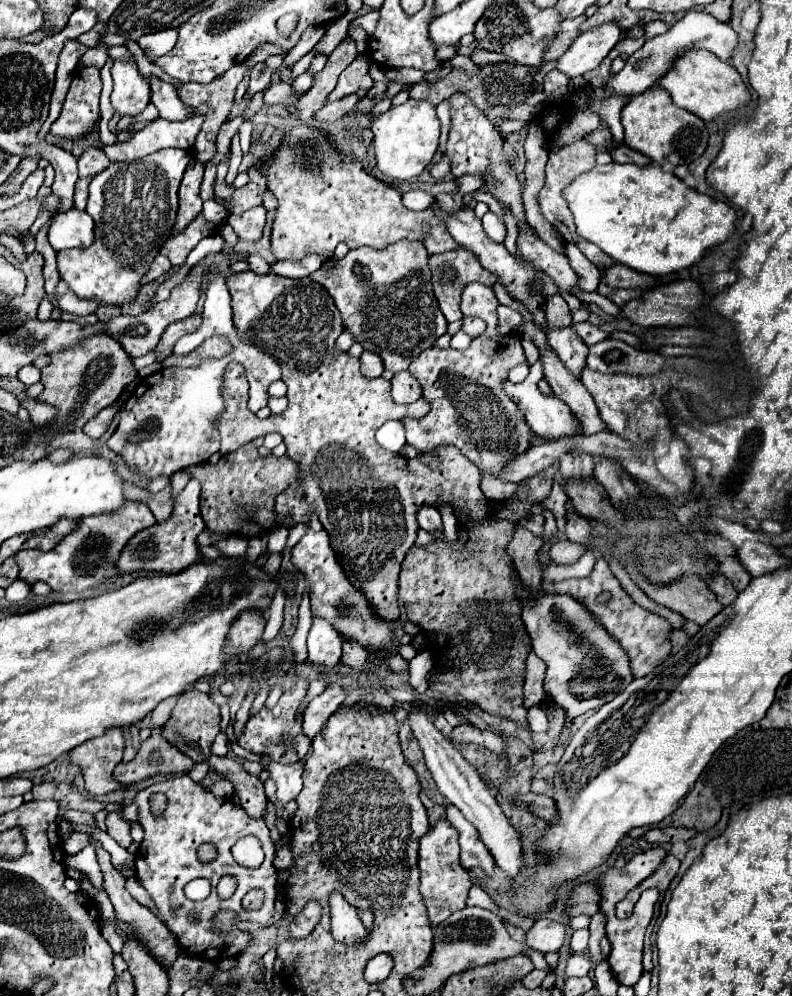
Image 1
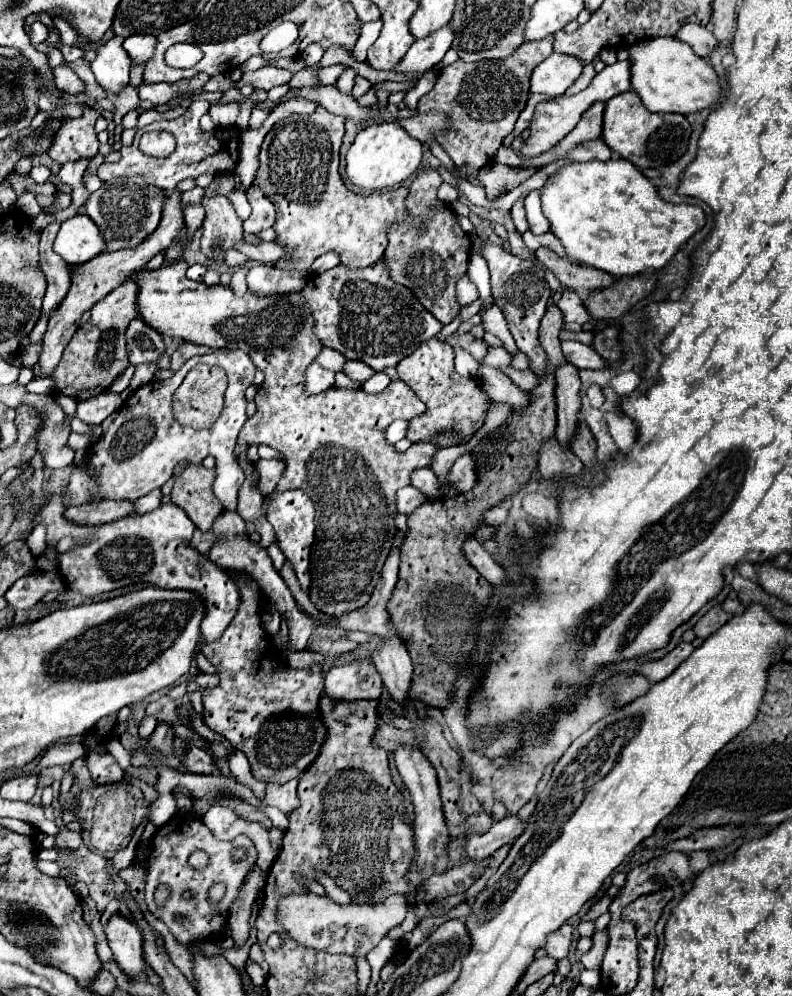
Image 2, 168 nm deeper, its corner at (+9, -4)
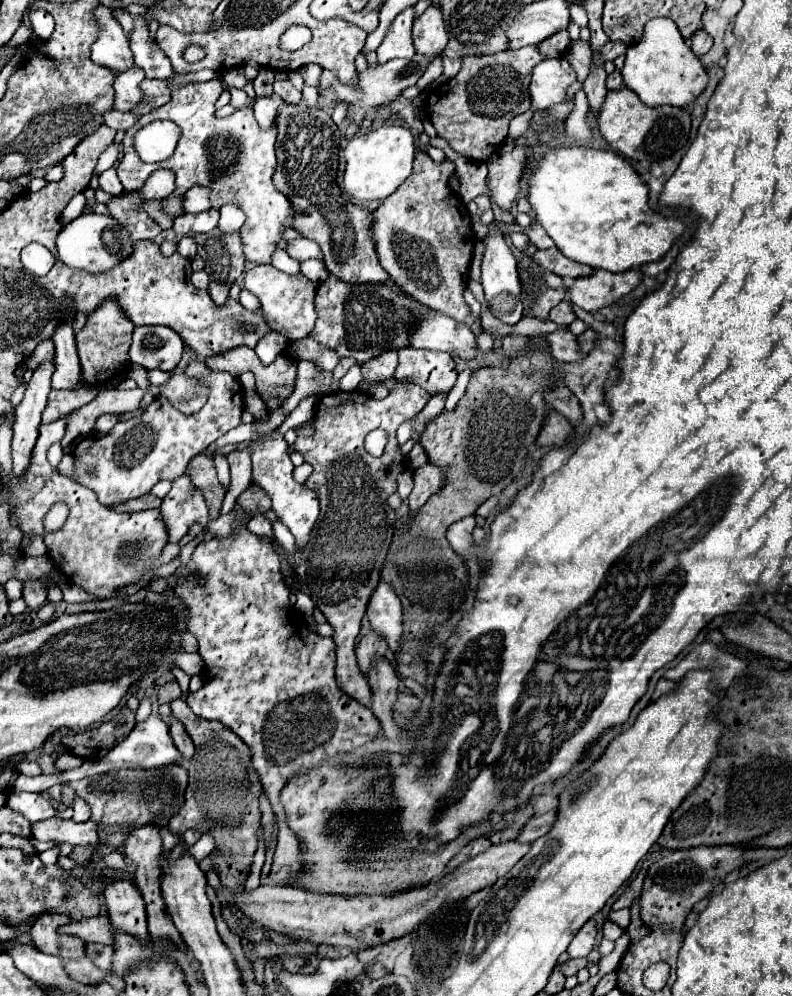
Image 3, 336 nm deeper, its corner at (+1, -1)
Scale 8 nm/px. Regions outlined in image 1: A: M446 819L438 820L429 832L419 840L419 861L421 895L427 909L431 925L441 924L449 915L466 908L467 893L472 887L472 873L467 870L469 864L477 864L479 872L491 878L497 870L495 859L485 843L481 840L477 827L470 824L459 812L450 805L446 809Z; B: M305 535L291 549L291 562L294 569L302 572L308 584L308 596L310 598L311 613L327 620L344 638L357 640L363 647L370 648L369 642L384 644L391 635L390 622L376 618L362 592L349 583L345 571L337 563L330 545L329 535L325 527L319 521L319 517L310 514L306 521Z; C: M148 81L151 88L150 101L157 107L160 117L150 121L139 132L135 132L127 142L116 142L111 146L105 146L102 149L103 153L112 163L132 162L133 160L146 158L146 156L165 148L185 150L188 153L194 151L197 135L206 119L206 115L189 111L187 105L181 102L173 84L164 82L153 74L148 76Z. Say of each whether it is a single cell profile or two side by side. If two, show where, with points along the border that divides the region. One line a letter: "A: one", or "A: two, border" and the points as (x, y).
A: two, border (446, 818), (458, 832), (459, 862), (467, 866)
B: one
C: two, border (193, 112), (187, 117), (177, 120), (159, 117)

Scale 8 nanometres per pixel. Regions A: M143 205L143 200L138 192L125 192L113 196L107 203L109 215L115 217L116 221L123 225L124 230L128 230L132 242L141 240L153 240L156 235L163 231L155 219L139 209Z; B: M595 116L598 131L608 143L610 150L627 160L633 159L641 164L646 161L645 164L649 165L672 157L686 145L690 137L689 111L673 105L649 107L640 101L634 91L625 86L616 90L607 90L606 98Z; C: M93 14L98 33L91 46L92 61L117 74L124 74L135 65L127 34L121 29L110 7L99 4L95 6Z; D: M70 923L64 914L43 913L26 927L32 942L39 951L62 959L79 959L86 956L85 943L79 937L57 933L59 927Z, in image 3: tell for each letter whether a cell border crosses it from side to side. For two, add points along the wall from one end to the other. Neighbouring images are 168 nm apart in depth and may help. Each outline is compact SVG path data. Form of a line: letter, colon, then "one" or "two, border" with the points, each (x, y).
A: one
B: one
C: one
D: one

